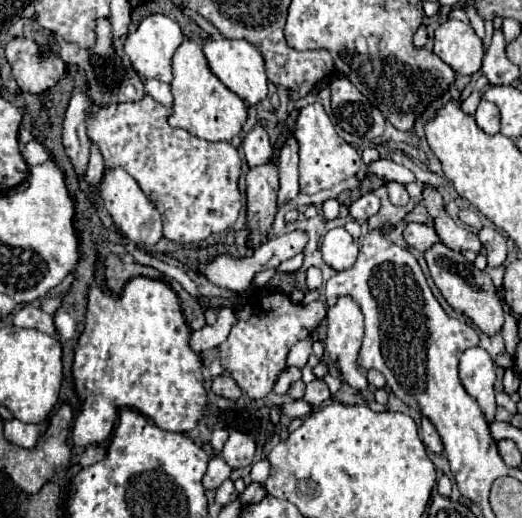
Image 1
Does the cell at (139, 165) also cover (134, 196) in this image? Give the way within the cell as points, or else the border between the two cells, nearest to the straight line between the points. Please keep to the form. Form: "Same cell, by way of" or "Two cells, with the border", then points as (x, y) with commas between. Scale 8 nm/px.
Two cells, with the border (105, 169), (123, 167), (137, 181), (139, 187), (150, 196), (150, 200), (152, 200), (162, 215), (164, 237)

